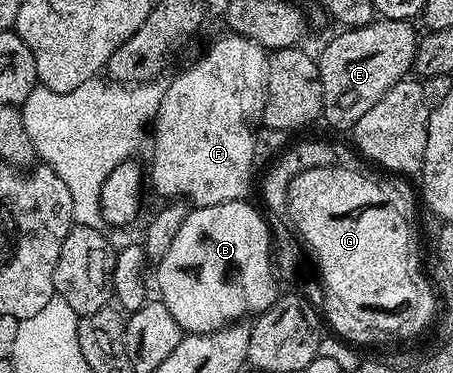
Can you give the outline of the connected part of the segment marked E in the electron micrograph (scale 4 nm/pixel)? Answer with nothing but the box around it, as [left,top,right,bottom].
[317,17,419,131]

